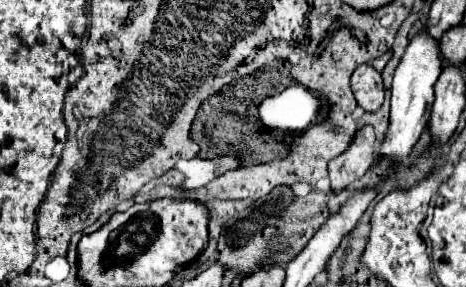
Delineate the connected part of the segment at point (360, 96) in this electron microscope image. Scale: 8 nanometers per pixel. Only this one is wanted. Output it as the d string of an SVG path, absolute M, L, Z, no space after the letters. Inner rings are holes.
M361 64L355 68L351 76L351 90L357 98L357 104L365 108L365 112L375 112L383 104L383 80L381 72L377 72L369 64Z

